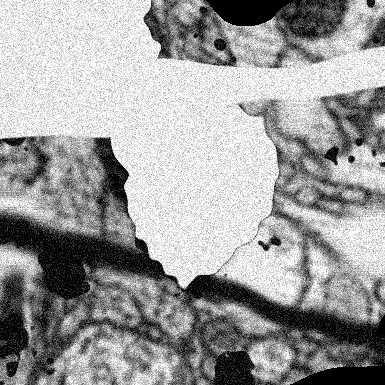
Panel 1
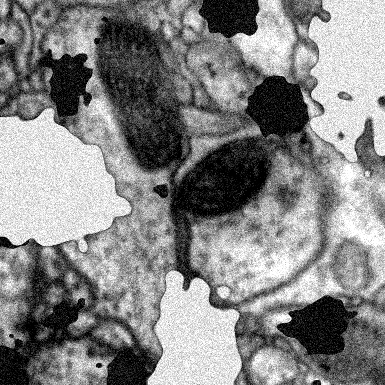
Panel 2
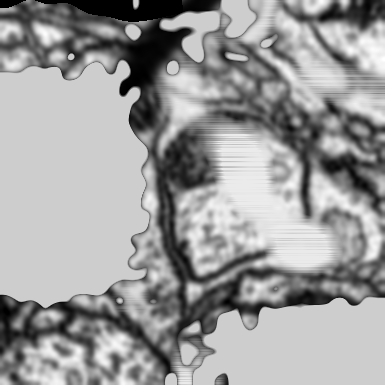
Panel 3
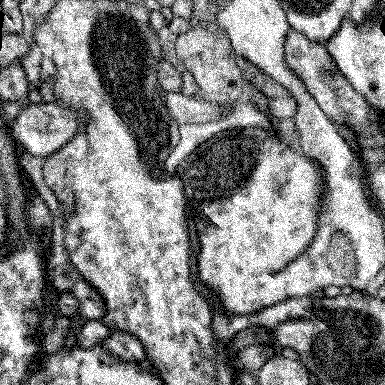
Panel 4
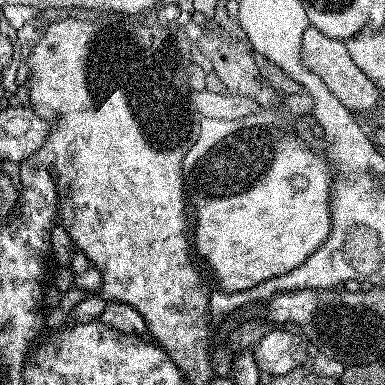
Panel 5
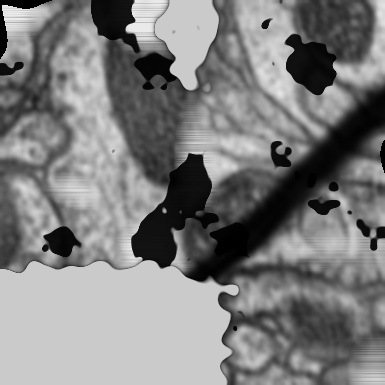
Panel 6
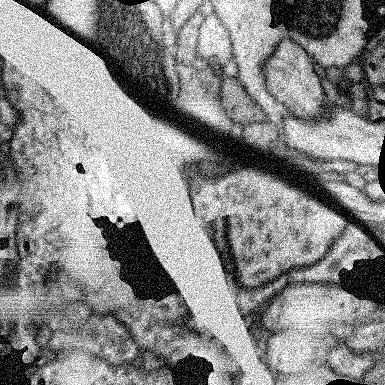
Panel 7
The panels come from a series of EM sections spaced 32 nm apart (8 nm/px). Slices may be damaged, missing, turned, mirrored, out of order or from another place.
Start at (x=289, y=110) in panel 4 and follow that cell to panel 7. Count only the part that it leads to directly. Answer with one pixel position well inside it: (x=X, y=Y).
(x=261, y=139)

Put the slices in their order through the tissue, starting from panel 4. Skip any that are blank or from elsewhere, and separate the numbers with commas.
4, 2, 5, 3, 6, 1, 7

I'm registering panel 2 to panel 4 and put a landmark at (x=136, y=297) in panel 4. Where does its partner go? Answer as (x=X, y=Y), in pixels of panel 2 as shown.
(x=126, y=286)

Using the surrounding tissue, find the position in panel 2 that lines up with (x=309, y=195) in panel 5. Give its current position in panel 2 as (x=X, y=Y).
(x=298, y=211)

